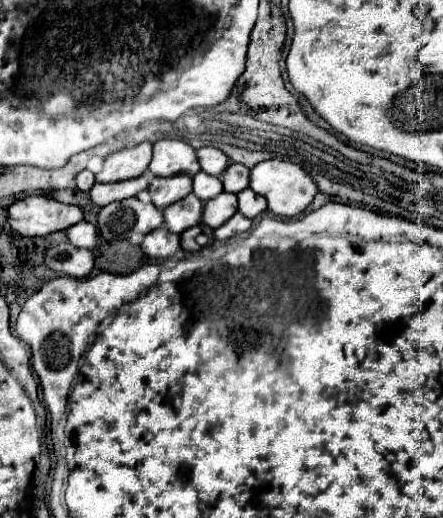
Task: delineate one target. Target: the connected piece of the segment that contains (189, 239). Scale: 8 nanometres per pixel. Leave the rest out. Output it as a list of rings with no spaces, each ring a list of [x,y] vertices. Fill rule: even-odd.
[[[198,224],[198,226],[194,226],[194,228],[186,230],[186,232],[182,232],[182,234],[180,234],[180,244],[182,244],[182,248],[188,250],[188,252],[200,250],[200,246],[196,244],[196,236],[202,234],[202,232],[204,232],[204,226],[202,226],[202,224]]]

